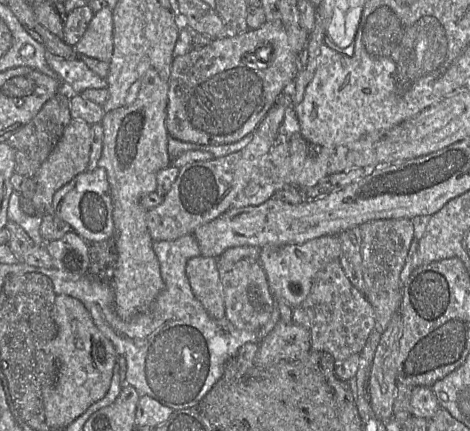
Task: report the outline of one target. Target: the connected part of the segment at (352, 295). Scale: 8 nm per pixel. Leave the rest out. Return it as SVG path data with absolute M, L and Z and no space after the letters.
M339 260L328 263L315 276L307 298L292 311L293 323L309 330L311 349L329 353L335 361L359 354L375 328L375 312L366 297L350 282Z

